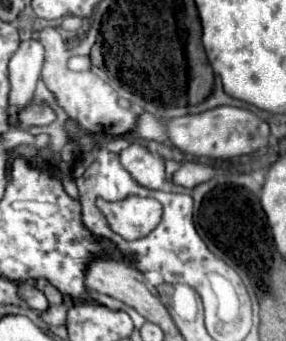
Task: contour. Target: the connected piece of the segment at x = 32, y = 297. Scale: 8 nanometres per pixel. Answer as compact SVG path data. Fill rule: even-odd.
M21 282L19 284L19 296L27 302L29 308L33 308L37 312L47 312L47 308L49 308L49 302L47 302L45 294L41 290L37 290L33 284Z

